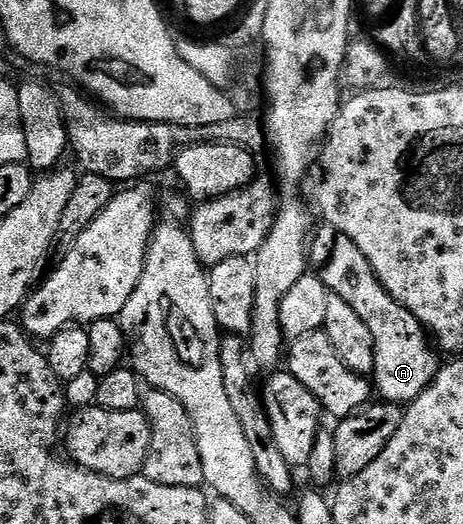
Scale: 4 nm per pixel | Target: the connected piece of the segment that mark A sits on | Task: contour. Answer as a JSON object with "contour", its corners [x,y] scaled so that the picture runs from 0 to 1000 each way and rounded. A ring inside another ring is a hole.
{"contour":[[[689,431],[665,464],[665,502],[676,523],[700,536],[717,563],[752,574],[752,584],[795,620],[808,653],[803,731],[836,769],[883,773],[946,716],[948,672],[933,660],[931,641],[911,615],[868,578],[857,578],[812,529],[795,490],[769,475],[767,464],[734,437]]]}

